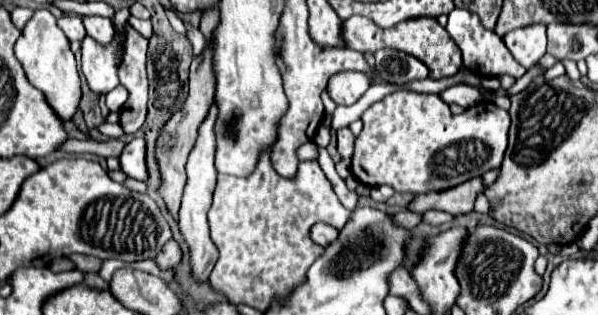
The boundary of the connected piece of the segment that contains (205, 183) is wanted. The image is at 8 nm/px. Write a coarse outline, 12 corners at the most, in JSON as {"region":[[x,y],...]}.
{"region":[[217,104],[187,160],[179,228],[193,274],[209,278],[219,250],[207,212],[217,186]]}

